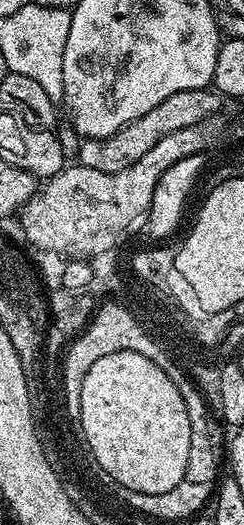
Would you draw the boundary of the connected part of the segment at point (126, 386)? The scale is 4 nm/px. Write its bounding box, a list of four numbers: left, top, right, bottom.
[76,351,192,494]

